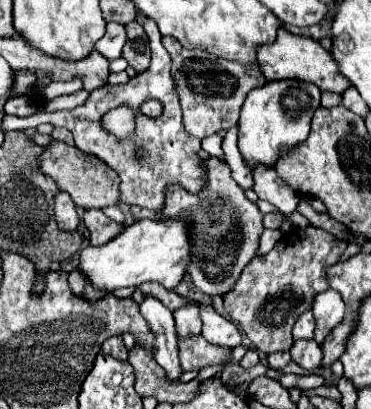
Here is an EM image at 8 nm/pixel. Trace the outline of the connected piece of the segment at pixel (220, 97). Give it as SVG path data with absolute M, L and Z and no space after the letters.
M163 36L163 46L171 54L171 76L177 84L177 92L181 98L183 124L193 136L205 138L215 132L233 128L239 120L239 110L247 98L247 92L267 82L257 66L245 68L241 64L215 58L213 54L203 50L187 50L171 36Z

